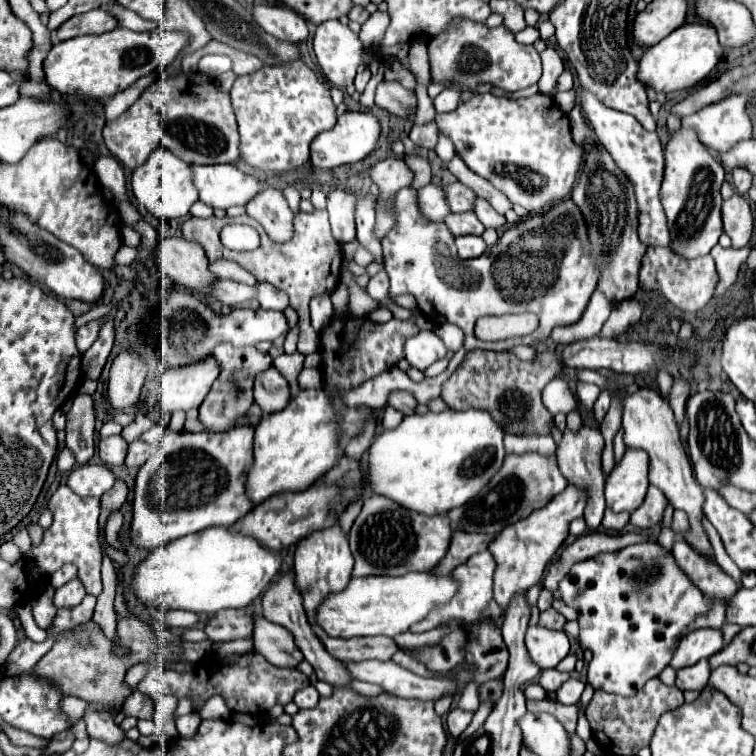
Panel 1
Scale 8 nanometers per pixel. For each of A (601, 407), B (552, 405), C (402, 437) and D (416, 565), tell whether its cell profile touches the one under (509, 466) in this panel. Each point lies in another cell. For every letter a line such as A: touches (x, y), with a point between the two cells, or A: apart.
A: apart
B: apart
C: touches (480, 490)
D: touches (449, 522)

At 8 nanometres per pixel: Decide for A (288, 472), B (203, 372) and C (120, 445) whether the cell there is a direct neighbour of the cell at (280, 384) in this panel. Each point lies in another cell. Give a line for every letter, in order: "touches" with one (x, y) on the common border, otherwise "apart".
A: touches (280, 410)
B: apart
C: apart

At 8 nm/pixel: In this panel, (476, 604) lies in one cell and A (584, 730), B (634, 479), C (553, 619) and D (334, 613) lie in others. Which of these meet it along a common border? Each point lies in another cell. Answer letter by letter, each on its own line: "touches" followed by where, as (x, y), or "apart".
A: apart
B: apart
C: apart
D: touches (439, 605)

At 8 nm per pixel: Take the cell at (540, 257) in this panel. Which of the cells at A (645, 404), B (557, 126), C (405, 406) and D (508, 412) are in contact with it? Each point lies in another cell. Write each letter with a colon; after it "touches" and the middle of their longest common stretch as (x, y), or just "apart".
A: apart
B: touches (549, 208)
C: touches (405, 390)
D: touches (462, 362)

